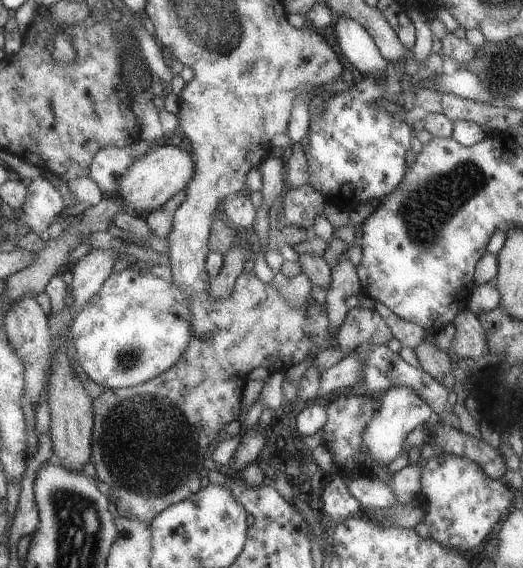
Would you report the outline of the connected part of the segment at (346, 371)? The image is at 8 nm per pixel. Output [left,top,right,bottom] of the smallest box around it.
[314,353,363,402]

